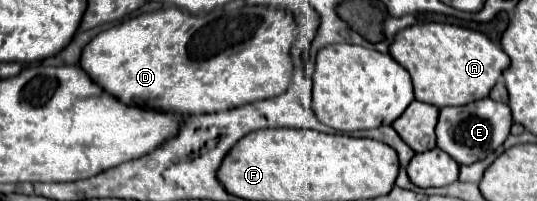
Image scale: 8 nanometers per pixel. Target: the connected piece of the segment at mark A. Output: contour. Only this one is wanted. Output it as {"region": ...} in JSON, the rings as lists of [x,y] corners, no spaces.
{"region":[[[423,23],[399,31],[389,53],[411,73],[415,99],[435,107],[467,105],[485,99],[511,63],[500,44],[487,35],[445,23]]]}

